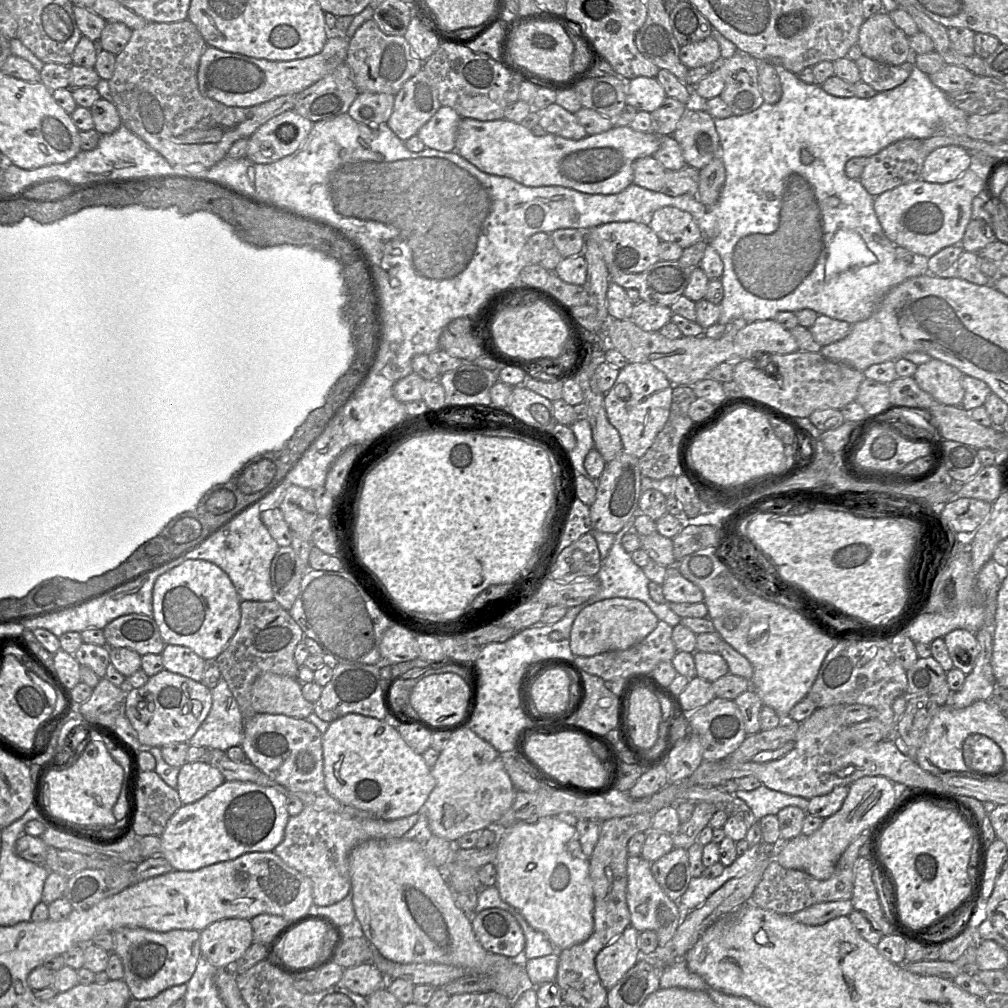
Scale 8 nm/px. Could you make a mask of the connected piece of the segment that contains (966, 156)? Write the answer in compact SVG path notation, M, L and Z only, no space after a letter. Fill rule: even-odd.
M959 146L934 149L925 158L920 180L944 184L960 177L972 162L972 154Z

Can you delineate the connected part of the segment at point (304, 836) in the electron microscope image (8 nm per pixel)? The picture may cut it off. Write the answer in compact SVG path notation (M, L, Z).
M304 805L300 814L289 817L284 838L273 852L288 866L310 878L314 907L329 906L351 891L349 855L354 847L370 839L402 838L417 821L415 814L396 820L345 818Z

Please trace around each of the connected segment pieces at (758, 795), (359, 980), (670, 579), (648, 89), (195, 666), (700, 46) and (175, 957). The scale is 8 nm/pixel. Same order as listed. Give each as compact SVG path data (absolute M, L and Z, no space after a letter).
M763 784L755 790L737 790L734 794L749 806L758 820L767 815L777 815L787 806L797 806L807 813L809 803L809 799L771 790Z
M371 962L345 968L340 985L364 997L381 987L386 987L384 975Z
M677 564L667 567L662 592L666 602L701 603L704 601L701 589L681 575Z
M636 77L626 81L626 104L637 111L653 112L666 98L663 86L656 77Z
M166 644L161 656L164 669L197 682L202 681L205 660L190 648Z
M712 36L681 46L679 57L689 69L716 66L722 60L718 41Z
M121 928L113 932L113 935L113 953L120 957L124 968L123 980L132 997L137 1000L153 998L167 988L187 984L201 956L200 931L155 932L143 928Z

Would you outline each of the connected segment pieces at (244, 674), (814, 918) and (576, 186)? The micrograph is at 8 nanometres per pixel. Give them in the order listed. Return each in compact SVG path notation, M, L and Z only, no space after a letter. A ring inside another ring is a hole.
M272 600L272 601L241 601L240 609L241 609L241 619L240 619L239 627L238 627L236 633L234 634L234 636L230 639L226 648L222 651L222 653L220 653L218 655L218 657L216 658L216 661L217 661L219 670L221 672L221 677L227 682L230 691L232 692L233 696L235 697L235 699L238 703L241 714L243 716L243 730L244 730L244 720L250 719L251 717L253 717L256 714L256 712L252 706L252 702L251 702L251 689L252 689L252 685L253 685L254 681L256 680L256 678L258 676L260 676L263 673L267 673L267 672L284 675L284 676L288 676L288 677L292 677L292 678L298 678L299 666L295 662L294 651L295 651L295 648L298 645L298 643L303 641L305 634L302 631L302 629L300 628L300 626L291 617L289 612L286 611L275 600Z
M837 900L814 904L791 917L802 924L817 926L840 916L849 916L853 910L851 900Z
M462 118L456 135L456 151L479 170L501 177L508 177L530 187L562 186L588 194L616 194L633 183L633 164L636 160L652 156L660 147L661 137L654 133L639 132L630 126L614 125L610 130L595 135L587 135L580 140L572 140L547 133L535 136L521 123L499 119L480 121Z

